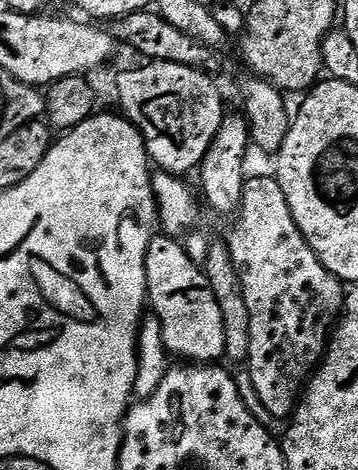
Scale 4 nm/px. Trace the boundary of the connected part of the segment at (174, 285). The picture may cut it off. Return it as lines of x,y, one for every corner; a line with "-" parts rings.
158,235
151,239
145,256
147,267
147,287
149,288
148,304
152,312
161,321
163,343
174,358
184,359
189,363
217,363
225,357
225,332
223,331
223,311
211,291
211,283
205,277
204,268
193,262
193,257
180,245
173,235

